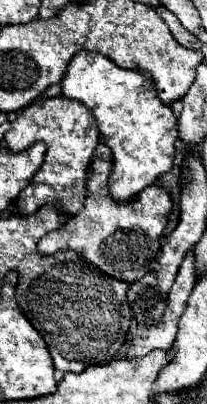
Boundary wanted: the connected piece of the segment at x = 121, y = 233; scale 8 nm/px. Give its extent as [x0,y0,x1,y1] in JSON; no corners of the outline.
[37,145,171,283]

